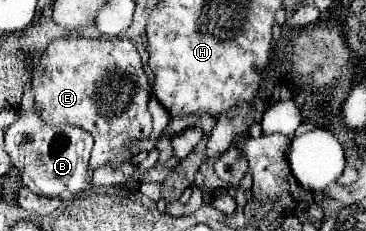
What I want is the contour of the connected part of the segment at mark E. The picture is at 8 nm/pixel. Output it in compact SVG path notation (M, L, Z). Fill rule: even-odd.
M61 37L47 45L45 53L39 59L39 65L33 71L33 91L35 105L43 121L47 123L69 123L85 129L93 135L93 167L121 163L121 153L125 143L133 139L147 139L151 135L151 113L147 111L149 101L149 81L143 73L141 57L133 41L125 37L111 39L87 39L87 37Z

